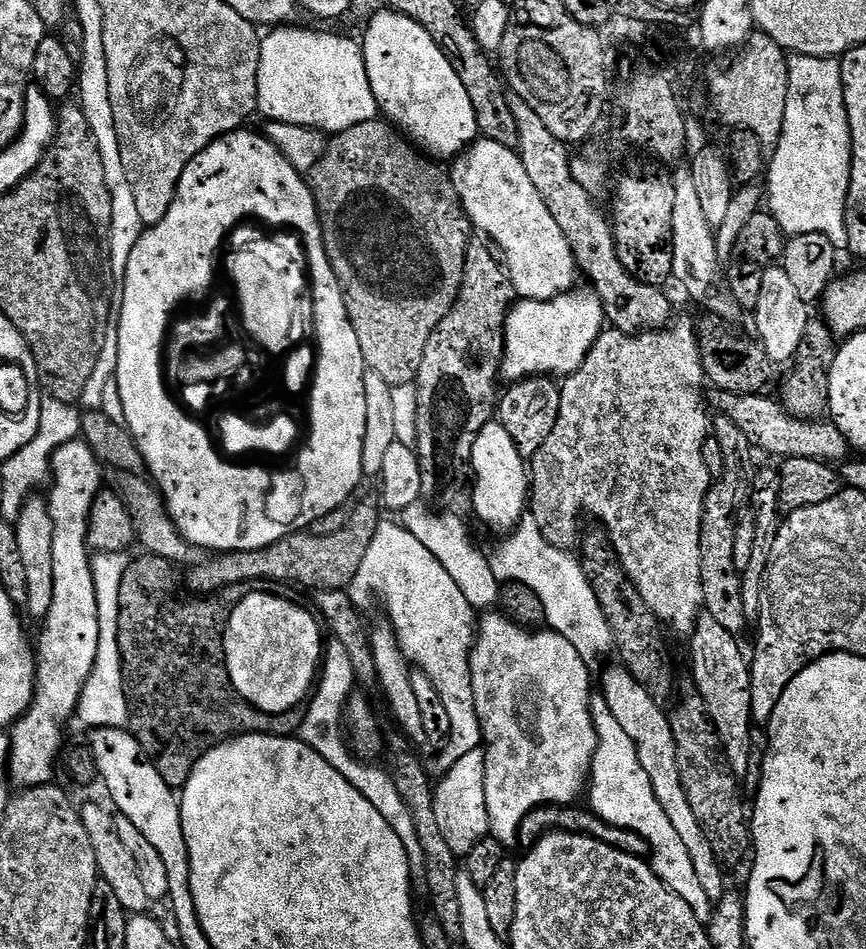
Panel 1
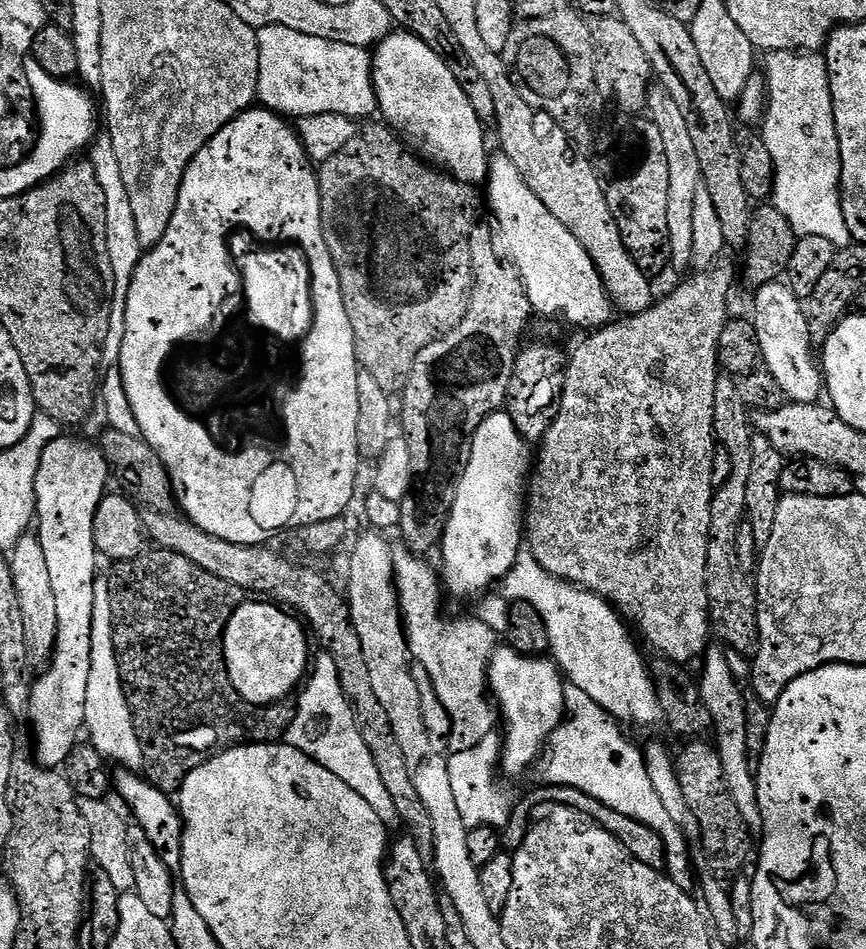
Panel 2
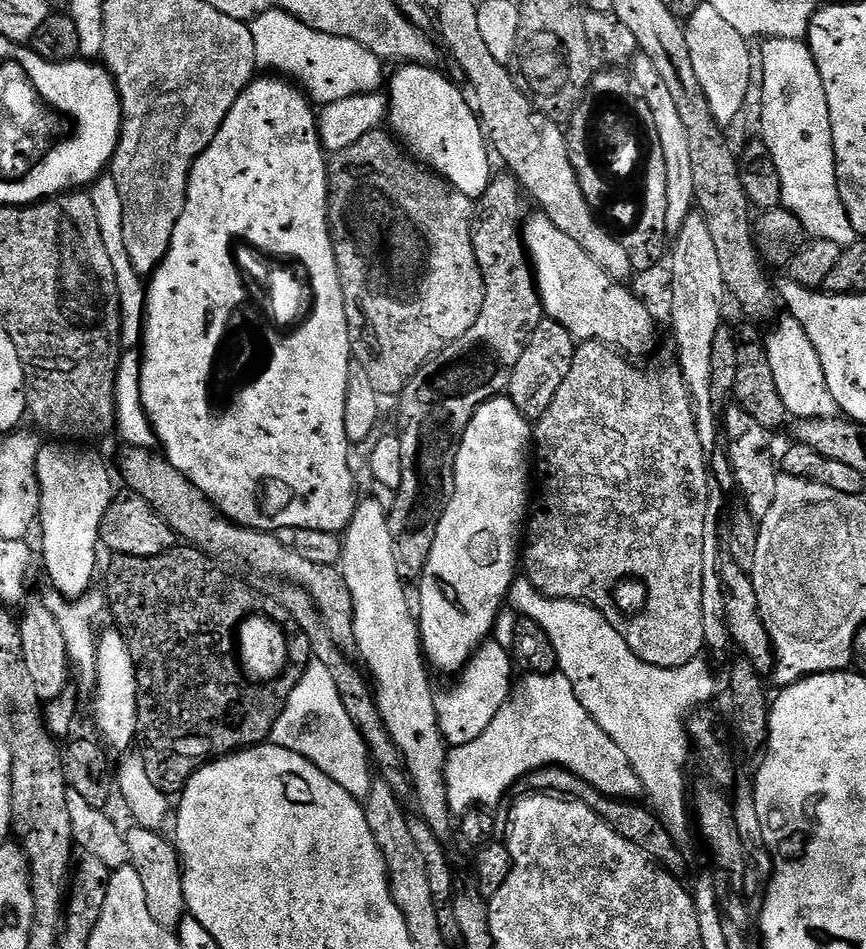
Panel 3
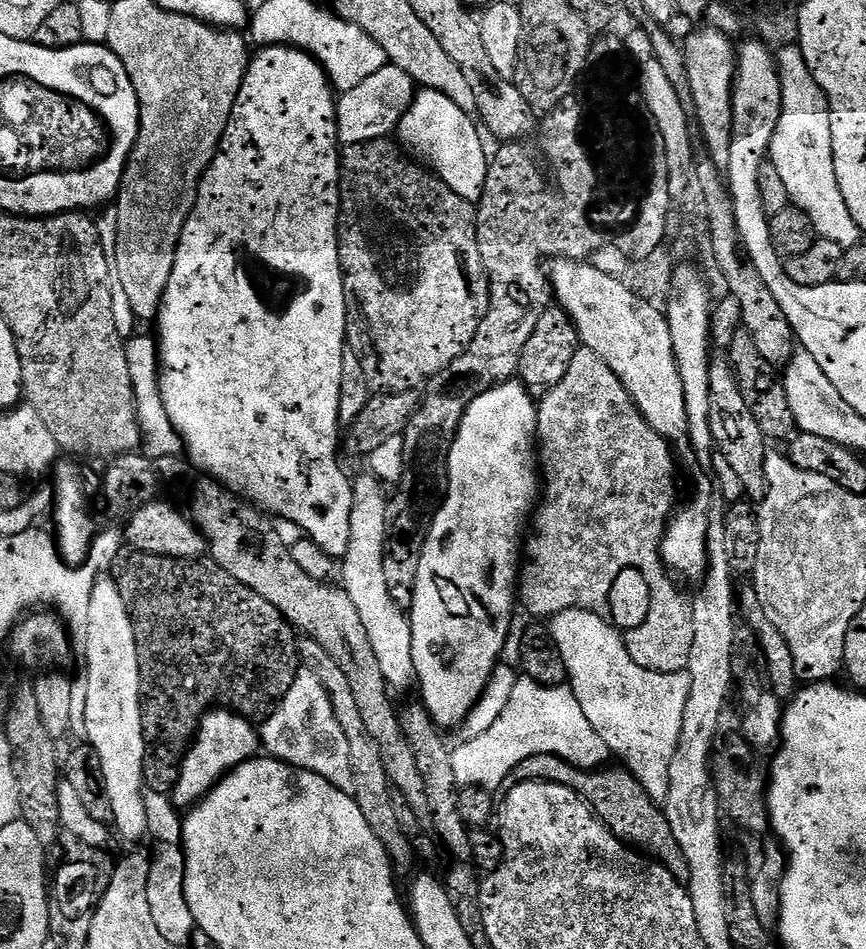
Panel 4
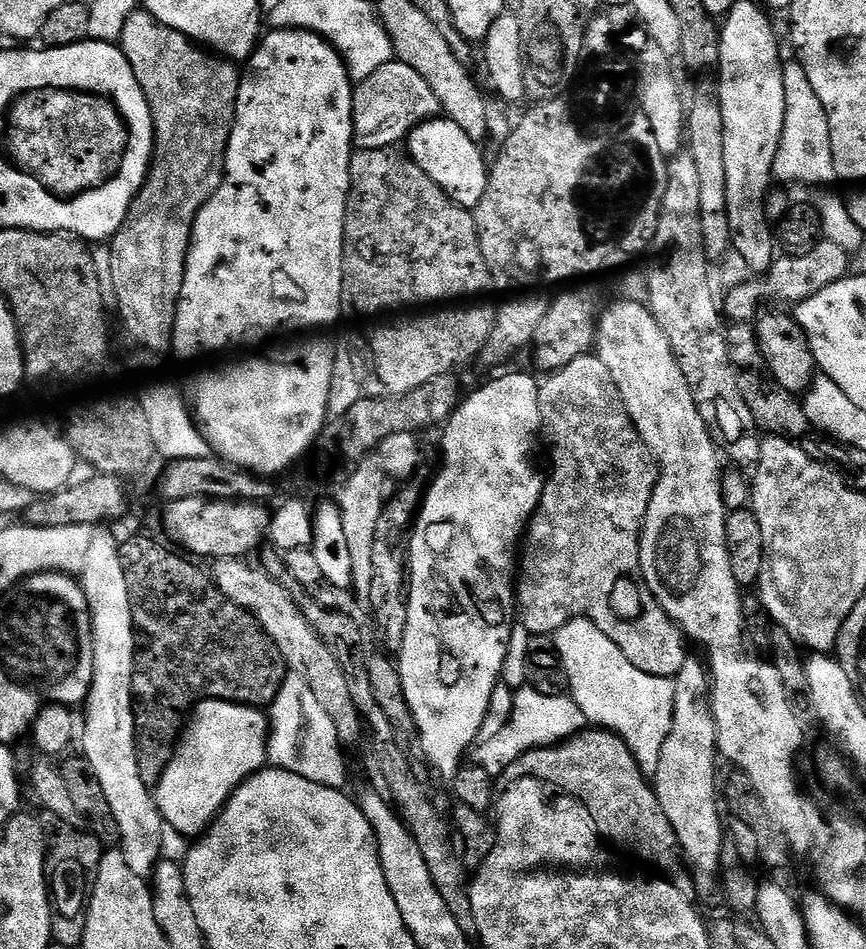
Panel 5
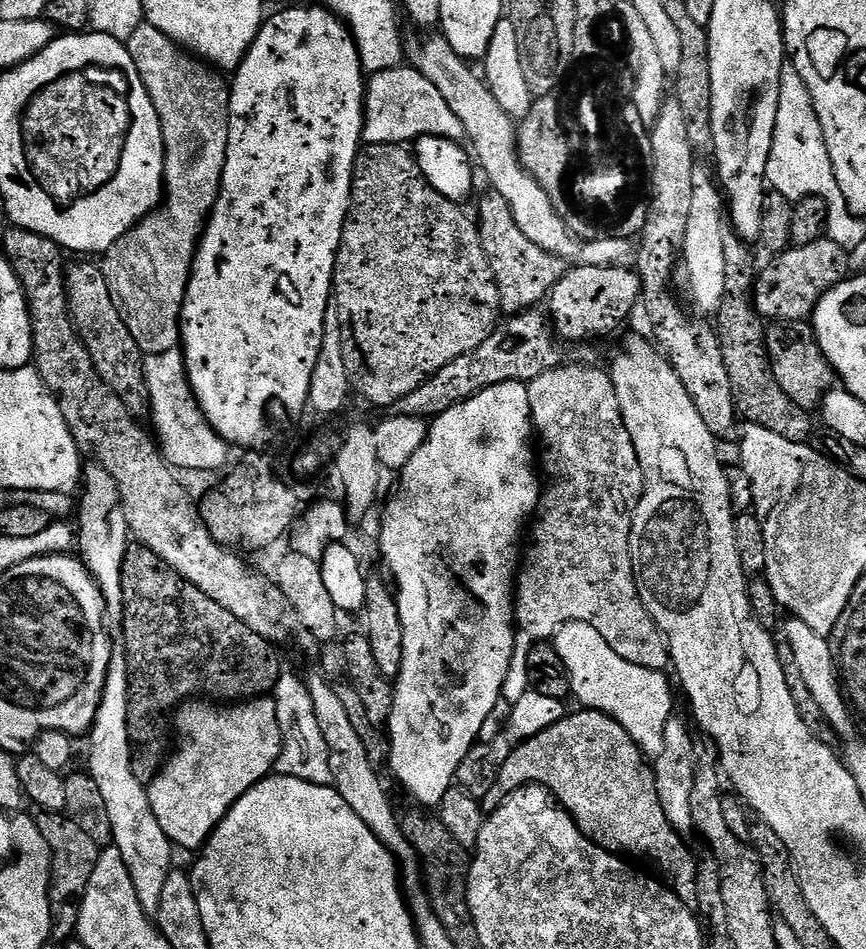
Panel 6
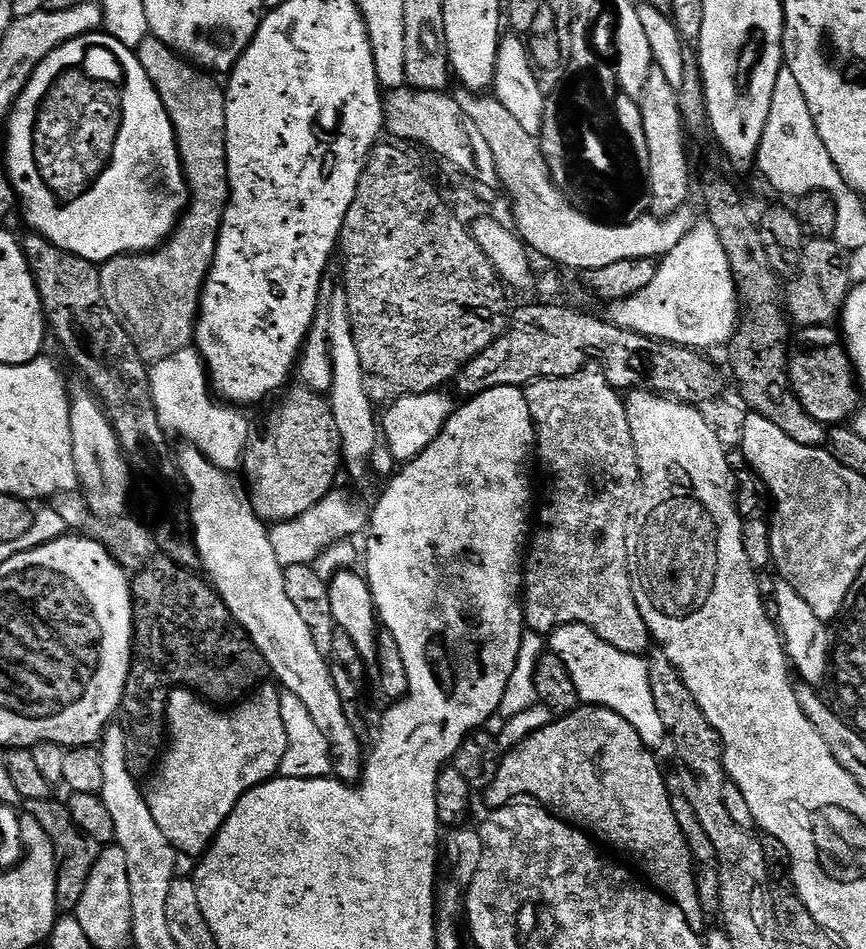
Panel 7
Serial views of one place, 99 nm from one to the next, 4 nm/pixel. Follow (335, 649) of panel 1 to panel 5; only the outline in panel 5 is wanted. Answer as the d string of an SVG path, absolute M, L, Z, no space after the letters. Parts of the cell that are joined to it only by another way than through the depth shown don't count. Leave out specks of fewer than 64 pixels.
M289 675L284 680L278 698L270 705L270 731L268 734L268 764L273 768L281 768L290 774L298 774L302 778L310 778L310 782L318 782L322 786L343 789L348 780L348 764L344 761L345 749L338 738L338 730L334 730L334 722L322 710L318 698L314 698L314 690L306 686L302 678Z

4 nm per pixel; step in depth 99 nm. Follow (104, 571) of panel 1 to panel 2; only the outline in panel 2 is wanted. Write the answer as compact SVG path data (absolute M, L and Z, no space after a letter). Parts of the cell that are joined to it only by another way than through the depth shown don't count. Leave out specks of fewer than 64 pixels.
M107 579L96 581L96 605L94 606L94 626L92 627L92 665L90 666L90 686L86 690L86 736L101 755L109 761L117 760L128 770L144 768L144 755L136 727L126 702L126 694L120 677L120 663L114 650L112 637L112 611L110 610L110 590Z

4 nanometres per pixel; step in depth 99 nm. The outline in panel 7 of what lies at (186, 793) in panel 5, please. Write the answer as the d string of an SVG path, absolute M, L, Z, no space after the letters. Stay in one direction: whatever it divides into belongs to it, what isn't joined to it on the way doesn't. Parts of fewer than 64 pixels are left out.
M268 682L251 693L239 706L233 707L231 710L220 710L224 712L215 712L213 705L207 699L201 698L197 693L192 692L189 688L173 688L168 694L168 703L166 705L166 751L163 753L162 759L159 761L158 767L155 769L154 775L146 784L146 799L150 806L150 814L154 814L154 822L158 826L158 830L162 830L162 834L166 834L166 838L171 842L172 847L177 853L193 858L199 857L208 851L210 841L219 832L220 827L228 821L228 816L236 808L236 803L241 800L247 792L252 788L256 788L259 784L265 784L267 780L273 779L279 773L280 763L286 754L286 746L288 739L286 738L286 726L282 722L282 702L280 701L281 689L275 683Z

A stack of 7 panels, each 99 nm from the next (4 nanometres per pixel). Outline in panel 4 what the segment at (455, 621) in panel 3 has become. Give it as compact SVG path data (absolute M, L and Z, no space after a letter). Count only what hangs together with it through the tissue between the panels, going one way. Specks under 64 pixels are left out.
M519 382L499 384L489 392L482 392L470 402L464 412L456 441L448 455L448 471L446 473L446 495L436 510L436 517L428 531L428 537L422 550L422 558L418 562L418 578L414 586L414 598L410 609L412 622L412 653L414 654L414 670L416 684L420 688L419 699L424 708L432 716L433 722L441 729L447 730L463 725L472 707L480 701L480 696L486 690L492 671L500 660L503 644L510 634L513 613L518 608L518 569L522 563L522 541L526 536L526 529L530 524L530 517L534 512L534 505L538 500L538 433L536 430L536 414L538 408L527 388Z

